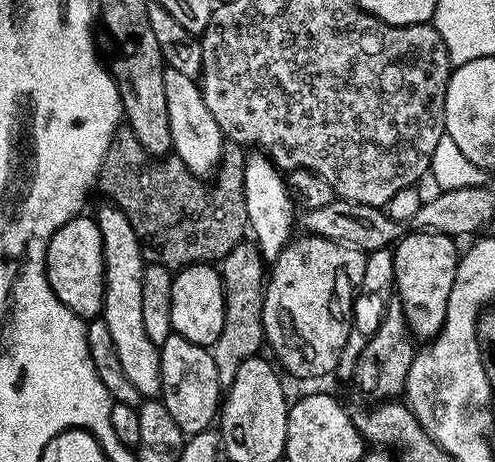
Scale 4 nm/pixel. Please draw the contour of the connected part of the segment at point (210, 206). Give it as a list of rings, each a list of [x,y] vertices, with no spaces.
[[[122,128],[110,142],[96,186],[102,189],[103,199],[124,212],[128,224],[132,224],[147,263],[166,266],[171,272],[198,262],[218,264],[248,234],[244,192],[247,155],[243,147],[227,145],[222,164],[209,182],[188,172],[179,158],[148,160],[140,140],[129,128]]]

